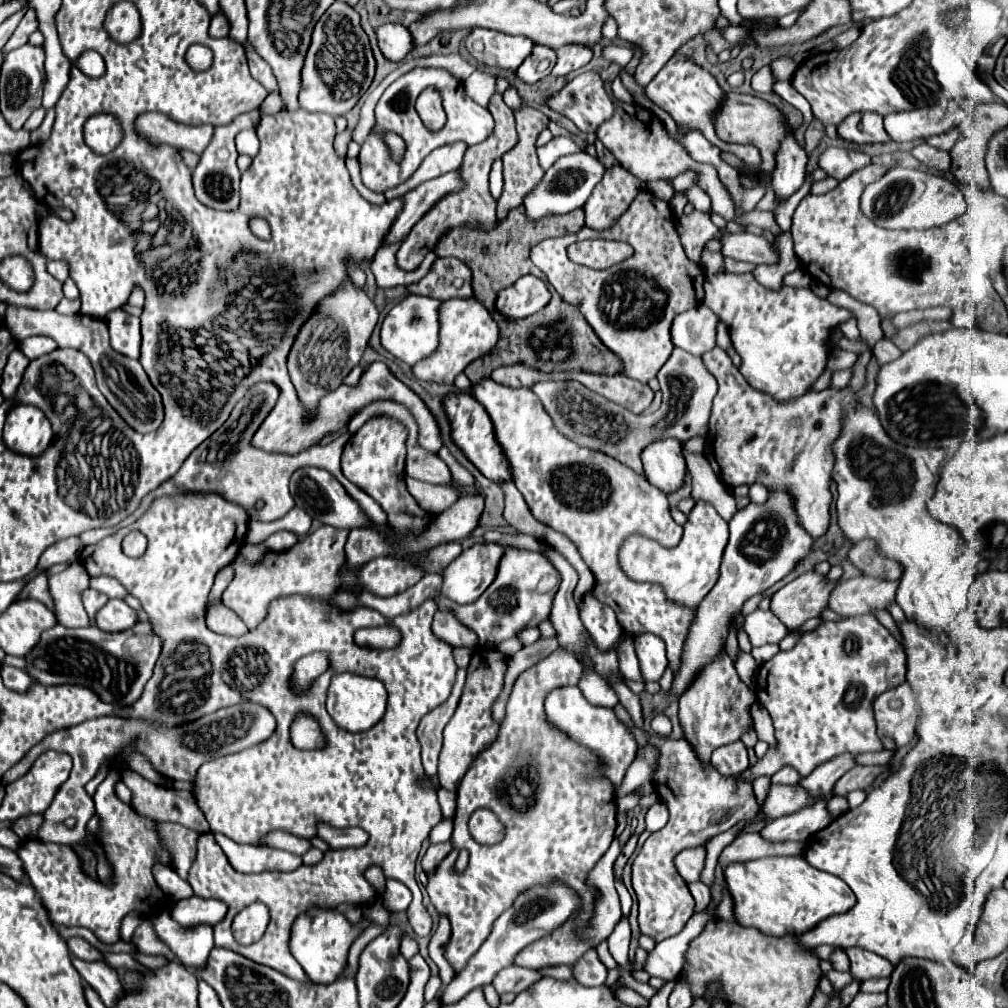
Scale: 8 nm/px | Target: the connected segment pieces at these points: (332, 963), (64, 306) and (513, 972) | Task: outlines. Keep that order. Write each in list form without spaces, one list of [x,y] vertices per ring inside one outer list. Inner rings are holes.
[[[310,907],[310,911],[304,911],[302,915],[298,915],[298,919],[294,919],[294,927],[290,933],[290,953],[314,983],[332,983],[346,967],[350,945],[368,925],[370,919],[362,925],[350,925],[338,909]]]
[[[62,299],[56,307],[58,311],[62,311],[64,315],[78,315],[80,313],[80,301],[68,301],[68,299]]]
[[[510,965],[502,971],[498,971],[498,975],[494,977],[494,987],[496,991],[502,995],[506,991],[512,991],[512,993],[522,993],[524,989],[528,989],[532,983],[536,983],[542,975],[536,971],[536,969],[526,969],[526,967],[516,967],[516,965]]]

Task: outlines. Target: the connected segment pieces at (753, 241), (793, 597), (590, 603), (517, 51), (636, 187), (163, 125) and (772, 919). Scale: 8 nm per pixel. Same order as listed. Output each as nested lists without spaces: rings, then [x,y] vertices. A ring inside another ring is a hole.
[[[726,233],[722,237],[722,255],[754,265],[778,263],[778,255],[772,243],[762,235],[752,233]]]
[[[808,571],[772,595],[770,611],[788,631],[796,631],[804,621],[818,617],[826,609],[830,593],[838,583],[840,581],[828,581],[826,575]]]
[[[586,591],[586,595],[582,595],[578,611],[594,645],[600,651],[610,651],[618,641],[618,621],[614,611],[600,603],[598,599],[594,599],[592,591]]]
[[[472,29],[466,39],[466,49],[476,61],[516,71],[532,53],[534,41],[522,35],[506,35],[492,29]]]
[[[619,164],[608,168],[586,201],[586,227],[610,227],[628,209],[634,195],[644,191],[644,183],[640,179],[620,168],[623,167]]]
[[[142,113],[134,125],[136,133],[144,137],[150,145],[168,143],[180,149],[188,149],[194,153],[202,153],[212,141],[214,127],[212,125],[180,125],[168,119],[162,113]]]
[[[762,857],[732,863],[726,867],[724,877],[734,897],[736,921],[772,937],[802,935],[826,917],[850,911],[856,903],[852,889],[842,879],[814,869],[804,857]]]

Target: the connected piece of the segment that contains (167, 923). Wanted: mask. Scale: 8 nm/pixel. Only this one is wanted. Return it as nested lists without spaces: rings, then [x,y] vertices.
[[[158,915],[154,919],[154,929],[186,967],[198,969],[206,965],[208,955],[214,947],[210,925],[196,925],[192,929],[184,929],[168,915]]]

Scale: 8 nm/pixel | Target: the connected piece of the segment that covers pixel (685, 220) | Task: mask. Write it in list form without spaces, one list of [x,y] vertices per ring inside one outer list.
[[[698,210],[679,217],[676,230],[686,255],[696,263],[706,241],[712,240],[718,233],[718,227],[710,221],[710,215]]]

